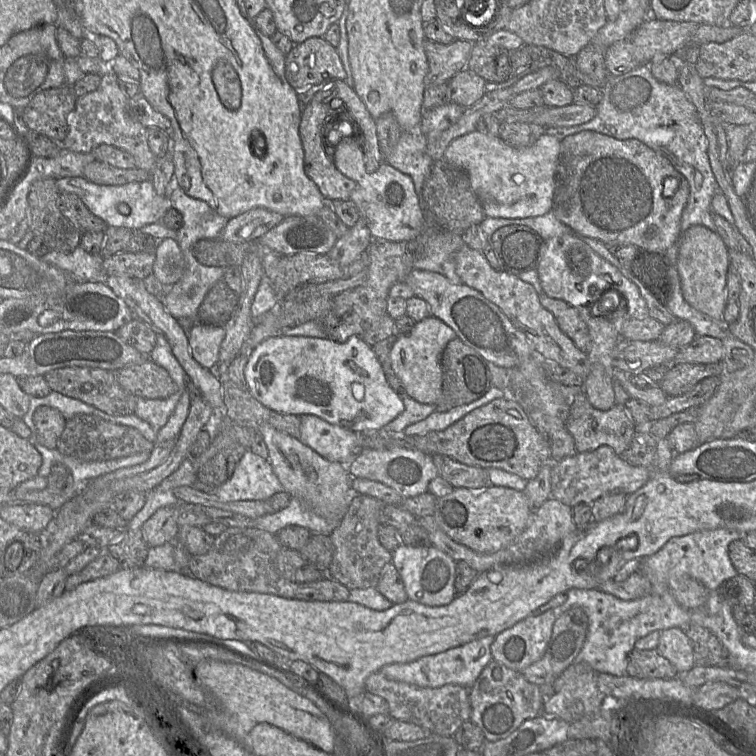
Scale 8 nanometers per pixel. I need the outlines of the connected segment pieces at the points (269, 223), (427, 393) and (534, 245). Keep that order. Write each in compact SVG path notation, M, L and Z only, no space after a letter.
M254 208L228 220L219 239L230 243L257 241L285 217L277 212Z
M432 315L416 322L409 332L397 334L390 353L391 364L408 396L422 404L436 404L442 391L442 353L447 343L455 337L452 328Z
M507 225L489 237L502 270L517 275L536 269L544 253L545 240L525 225Z

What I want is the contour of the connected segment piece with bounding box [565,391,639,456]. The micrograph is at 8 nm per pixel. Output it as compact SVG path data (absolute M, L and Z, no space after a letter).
M583 391L575 396L565 421L566 428L573 436L575 448L579 453L609 446L615 453L623 456L639 428L628 414L625 405L615 404L609 410L598 410L590 404Z

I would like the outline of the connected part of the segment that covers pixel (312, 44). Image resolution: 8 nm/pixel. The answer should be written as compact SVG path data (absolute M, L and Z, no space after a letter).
M323 37L294 44L285 58L285 77L300 91L330 80L345 80L346 72L336 48Z

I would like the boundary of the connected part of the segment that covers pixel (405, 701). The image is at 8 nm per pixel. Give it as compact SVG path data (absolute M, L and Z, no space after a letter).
M380 671L369 675L365 681L366 692L370 692L384 699L389 707L389 714L395 720L416 724L429 730L432 734L453 737L456 730L465 722L470 721L471 706L469 701L469 688L447 684L438 688L423 688L405 682L386 678Z

